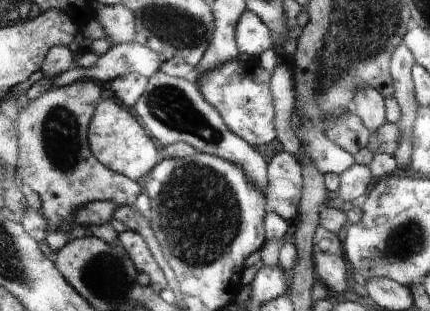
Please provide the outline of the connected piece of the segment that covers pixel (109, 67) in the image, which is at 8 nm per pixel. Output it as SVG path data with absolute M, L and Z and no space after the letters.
M137 42L112 44L95 63L100 81L111 81L127 73L139 73L149 79L161 67L159 55Z

